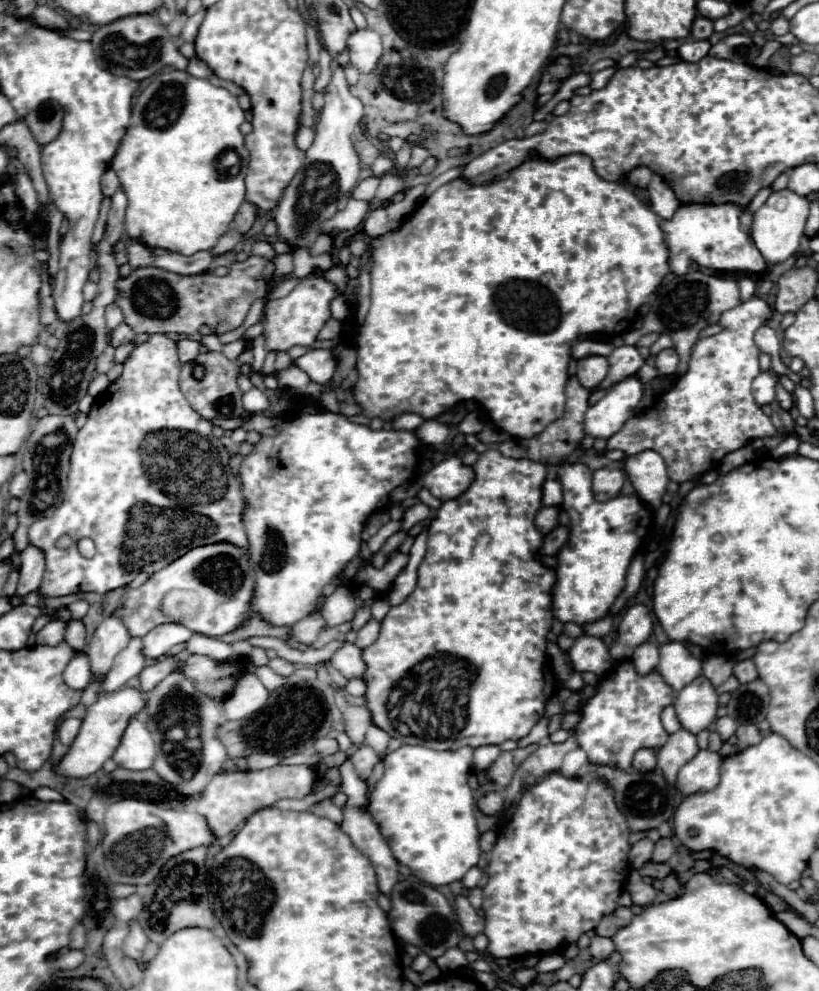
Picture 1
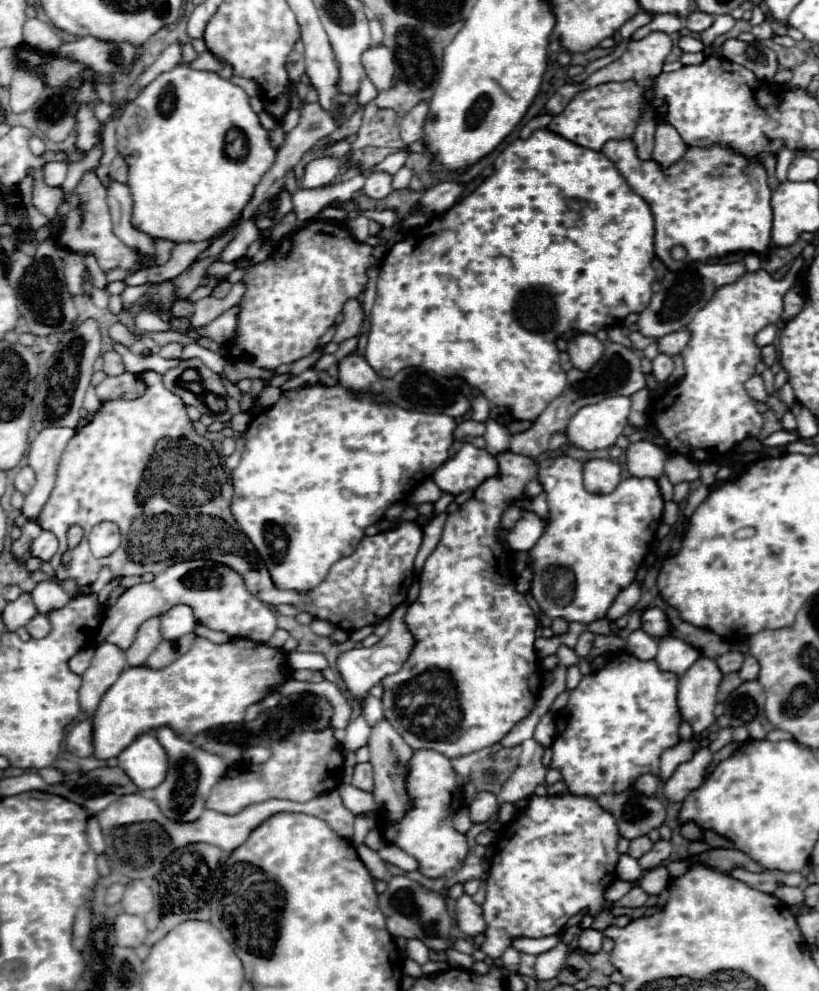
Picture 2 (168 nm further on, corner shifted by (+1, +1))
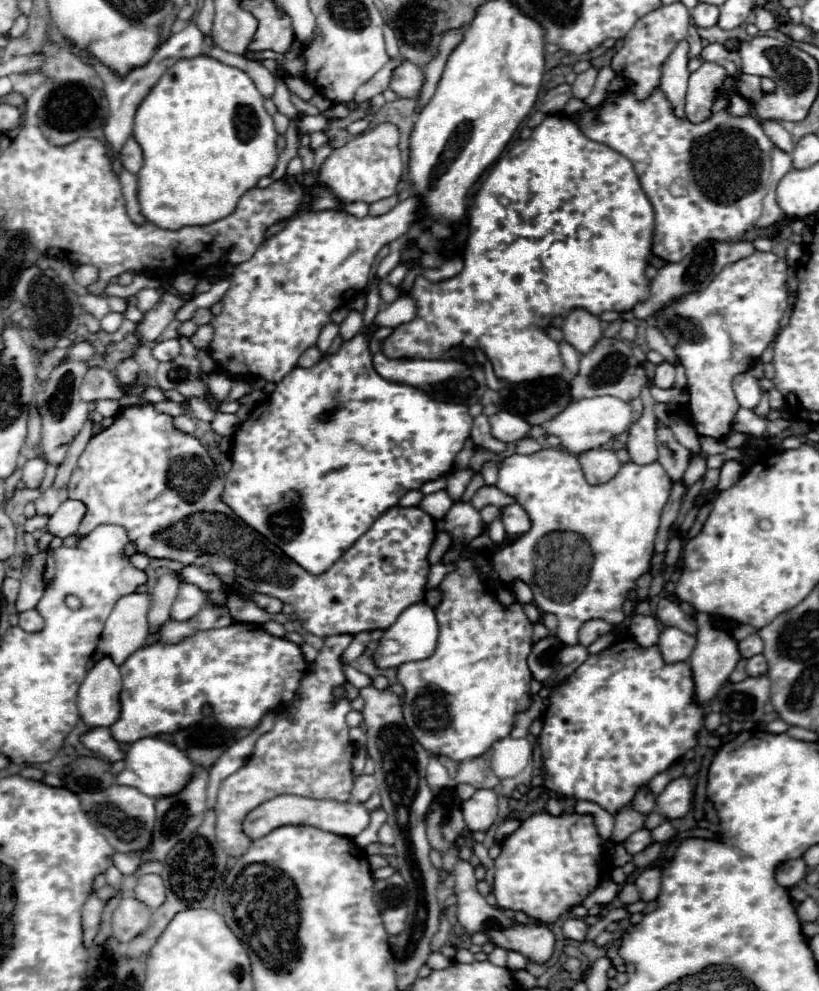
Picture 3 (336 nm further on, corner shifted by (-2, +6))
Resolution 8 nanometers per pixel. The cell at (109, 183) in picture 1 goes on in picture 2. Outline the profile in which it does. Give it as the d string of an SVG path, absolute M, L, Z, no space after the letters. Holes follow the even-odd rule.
M118 155L118 157L112 161L112 165L110 165L110 175L112 175L112 179L116 179L116 181L120 181L120 183L126 181L126 177L128 177L128 165L126 165L126 161L124 161L122 155Z

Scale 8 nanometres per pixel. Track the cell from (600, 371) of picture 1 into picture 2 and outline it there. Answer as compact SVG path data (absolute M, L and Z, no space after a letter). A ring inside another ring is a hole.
M580 333L568 341L568 355L576 369L588 371L604 353L604 343L596 339L596 335Z

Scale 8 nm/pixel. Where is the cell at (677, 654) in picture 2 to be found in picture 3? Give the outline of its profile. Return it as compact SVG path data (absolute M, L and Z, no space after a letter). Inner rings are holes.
M665 628L659 636L659 650L661 656L667 664L675 664L675 662L685 662L689 660L693 648L697 644L697 638L691 634L685 634L679 628Z

